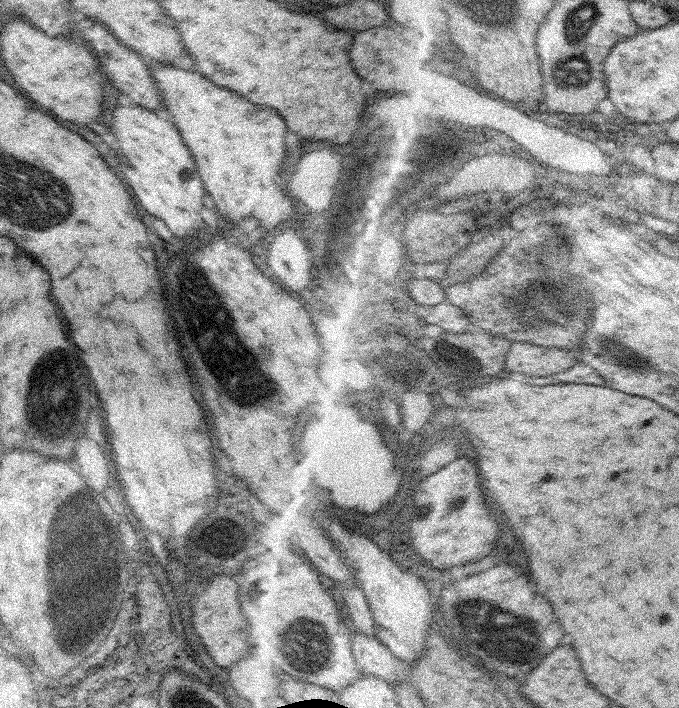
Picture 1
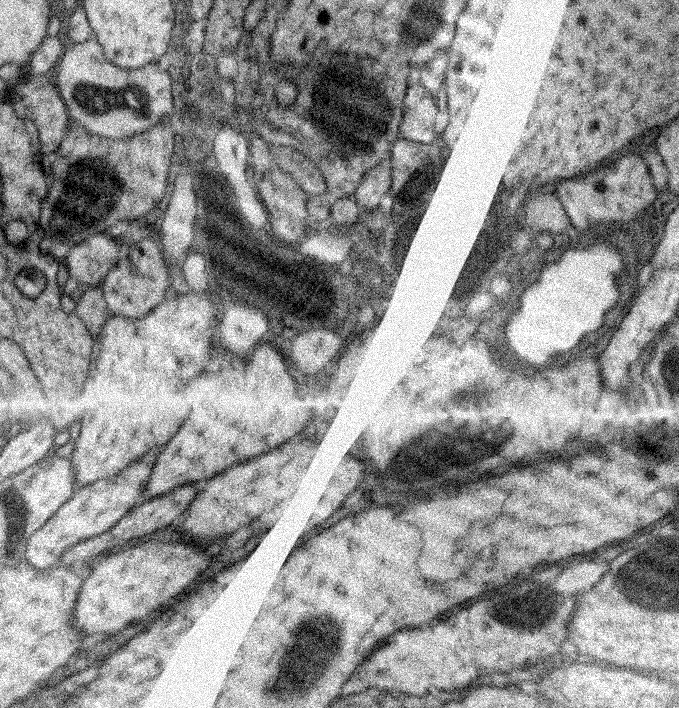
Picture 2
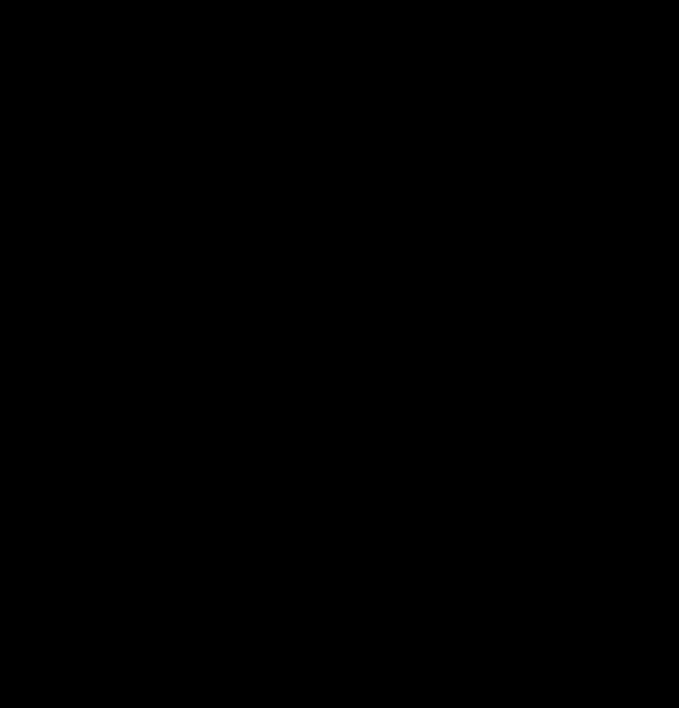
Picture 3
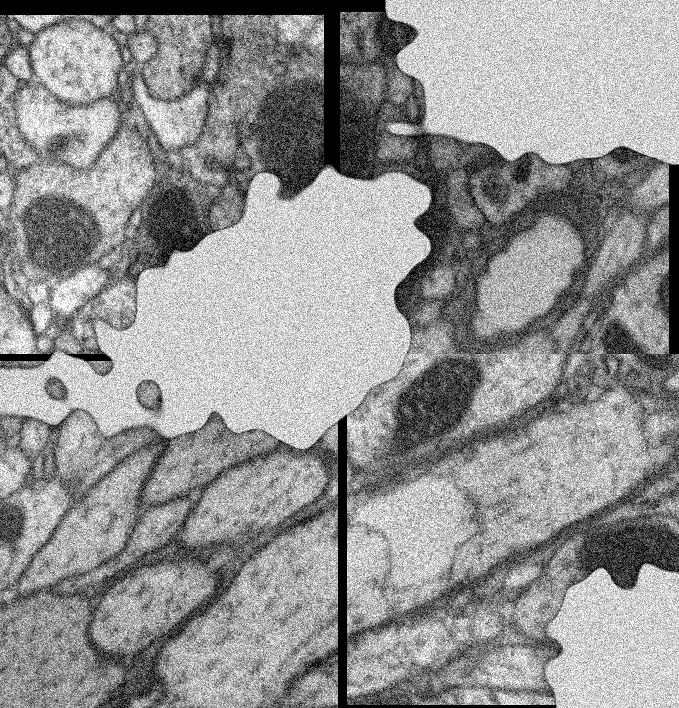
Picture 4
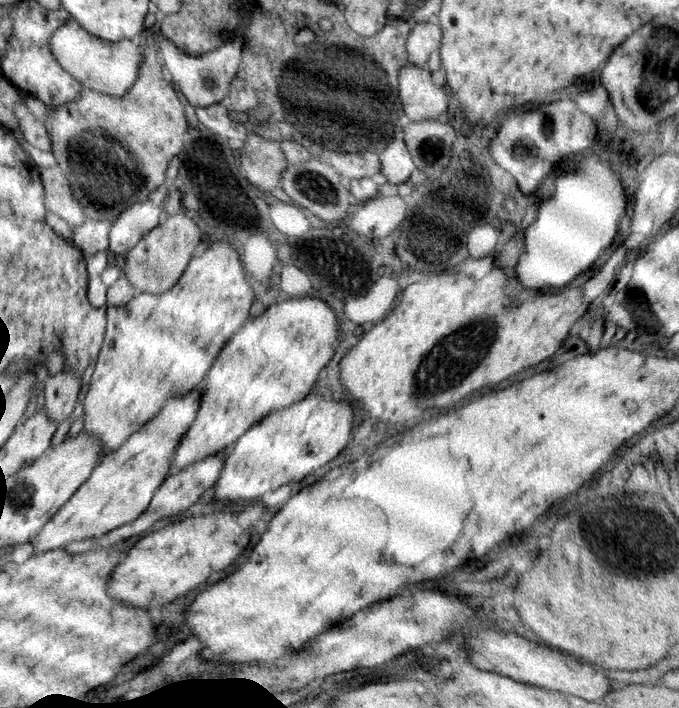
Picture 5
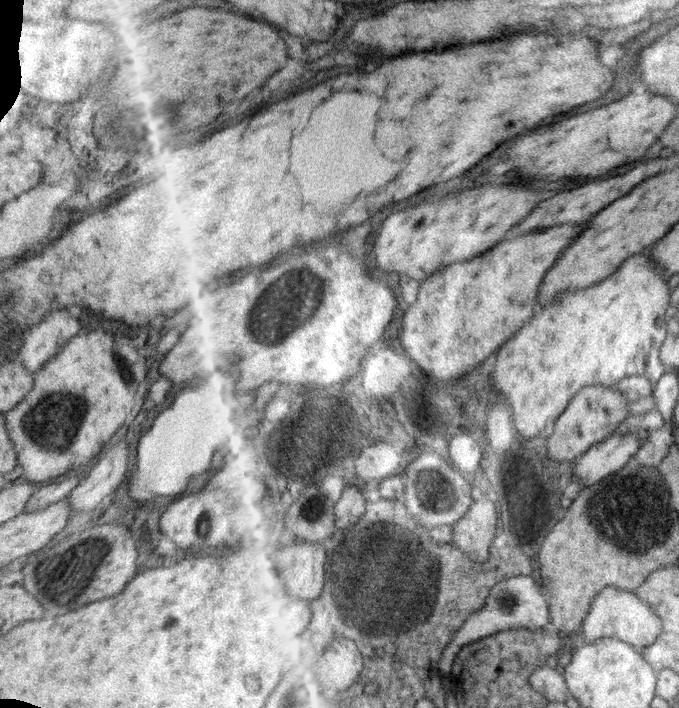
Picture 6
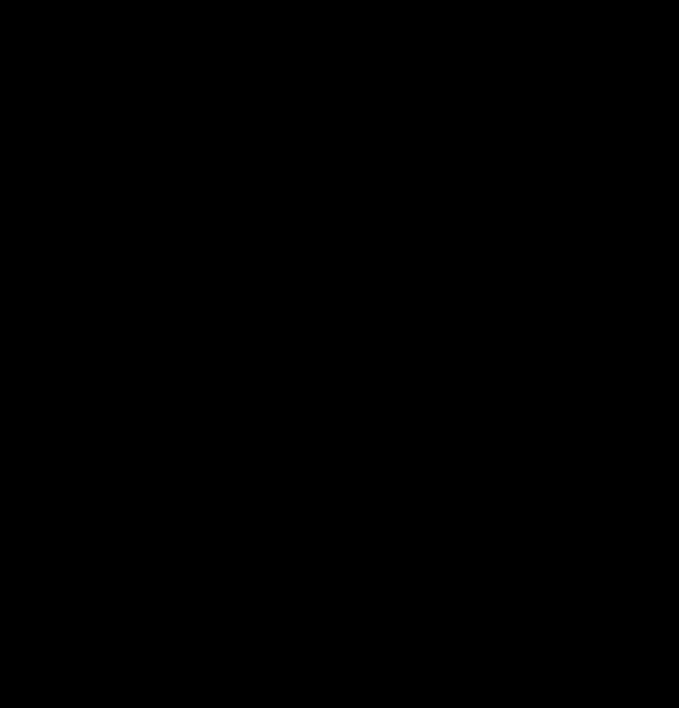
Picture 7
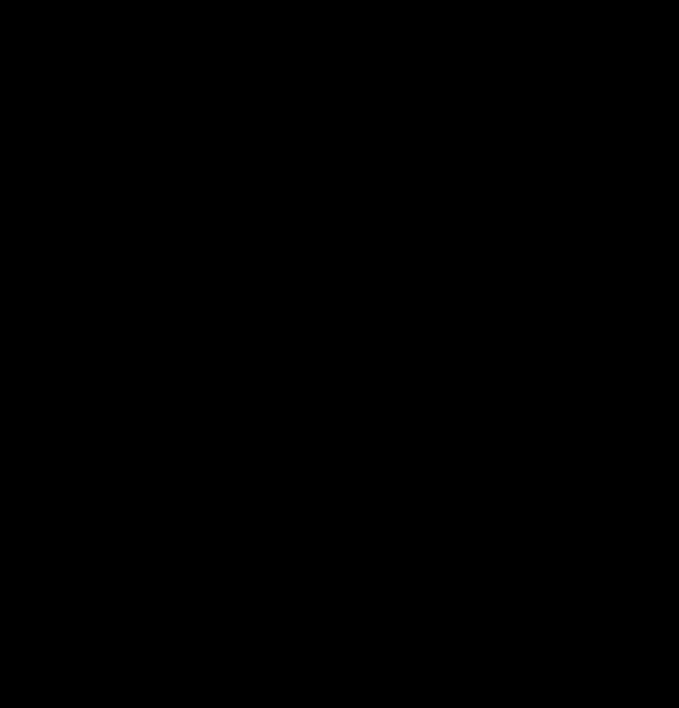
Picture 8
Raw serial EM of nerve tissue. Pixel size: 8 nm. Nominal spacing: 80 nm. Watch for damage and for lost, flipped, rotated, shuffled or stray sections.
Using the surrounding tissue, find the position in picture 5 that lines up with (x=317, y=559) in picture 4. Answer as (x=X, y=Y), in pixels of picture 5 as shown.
(x=335, y=523)

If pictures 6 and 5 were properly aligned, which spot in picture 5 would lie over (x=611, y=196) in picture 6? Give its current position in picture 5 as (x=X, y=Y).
(x=164, y=488)

